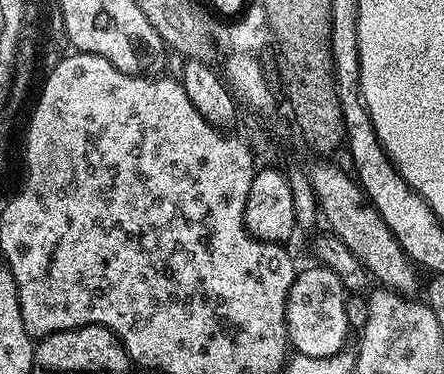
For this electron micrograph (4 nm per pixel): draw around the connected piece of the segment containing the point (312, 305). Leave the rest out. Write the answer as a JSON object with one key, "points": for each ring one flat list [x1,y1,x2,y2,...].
{"points":[[314,264,308,270,300,269,287,297,287,338,295,354,327,358,336,353,349,333,346,320,348,291,335,271,328,266]]}

